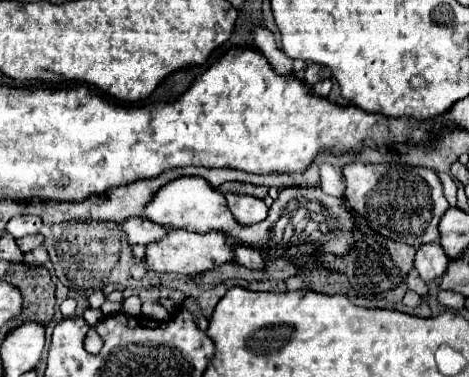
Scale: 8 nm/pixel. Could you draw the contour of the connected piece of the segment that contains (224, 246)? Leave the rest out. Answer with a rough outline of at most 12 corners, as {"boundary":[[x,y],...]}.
{"boundary":[[165,227],[145,247],[155,273],[205,273],[233,261],[219,231]]}

